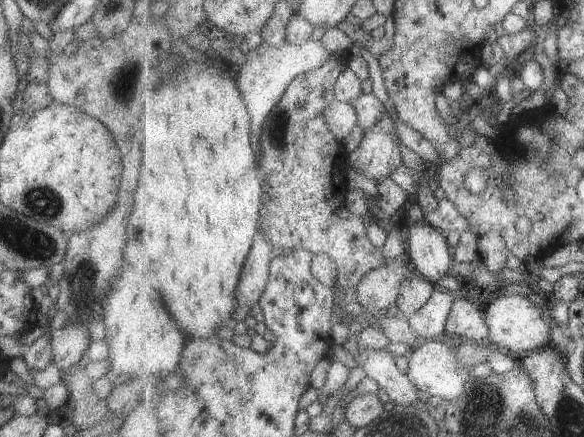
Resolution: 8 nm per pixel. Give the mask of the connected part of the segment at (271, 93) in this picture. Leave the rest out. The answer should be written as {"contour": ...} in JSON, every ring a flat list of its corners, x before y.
{"contour":[[319,41,316,43,308,42,303,45,286,42,283,46,277,47,261,44,248,52,243,60,237,86,252,116,252,132,253,136,257,136,257,138,253,138,253,144,257,144,257,154,261,152,259,148,261,148,261,134,263,134,265,124,267,124,271,112,281,102,283,94,293,84,293,80,297,76,309,72,309,70,323,66,332,56,333,52,324,48]]}

